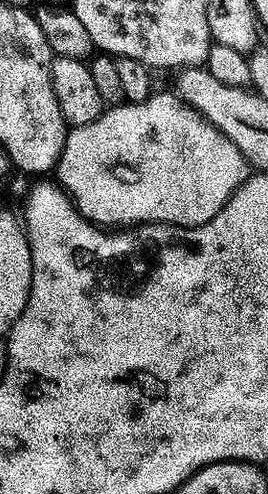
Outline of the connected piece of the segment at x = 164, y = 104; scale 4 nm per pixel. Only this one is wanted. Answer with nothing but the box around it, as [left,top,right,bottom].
[54,90,250,229]

